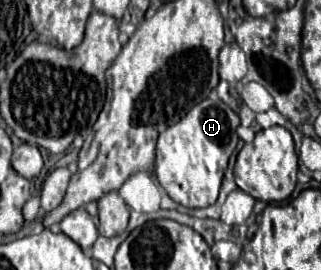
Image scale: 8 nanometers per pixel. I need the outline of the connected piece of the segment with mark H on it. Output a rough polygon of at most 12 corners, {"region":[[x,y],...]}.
{"region":[[202,100],[156,144],[156,178],[188,208],[216,202],[238,114]]}

